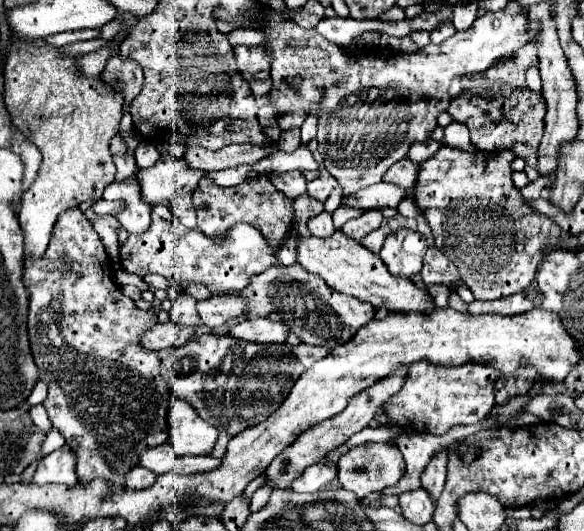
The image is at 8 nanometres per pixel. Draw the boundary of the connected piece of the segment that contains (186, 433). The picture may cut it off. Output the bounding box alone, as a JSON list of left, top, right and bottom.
[167,396,219,456]

